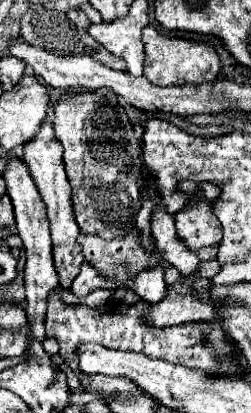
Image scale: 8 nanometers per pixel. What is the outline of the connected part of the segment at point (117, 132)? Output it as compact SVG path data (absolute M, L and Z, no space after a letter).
M99 88L93 92L67 92L63 94L51 112L51 122L57 140L63 146L63 162L65 162L65 172L71 184L71 202L73 202L73 212L75 220L81 228L81 234L97 234L103 238L119 238L123 236L133 224L135 216L141 208L139 200L139 176L131 172L131 176L123 174L123 164L131 160L131 156L141 156L141 144L135 138L133 132L133 120L131 112L135 112L133 106L123 106L119 102L119 96L111 92L111 88Z

